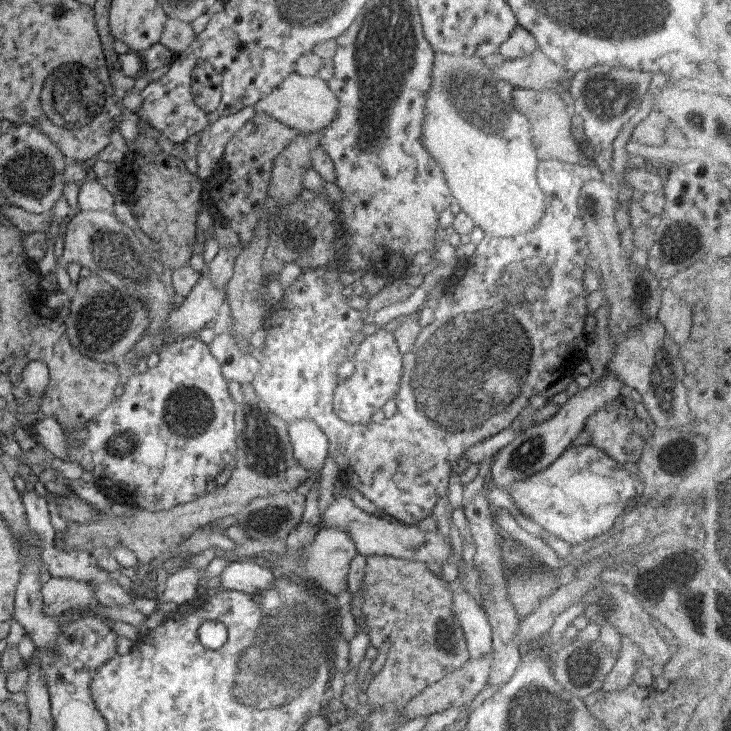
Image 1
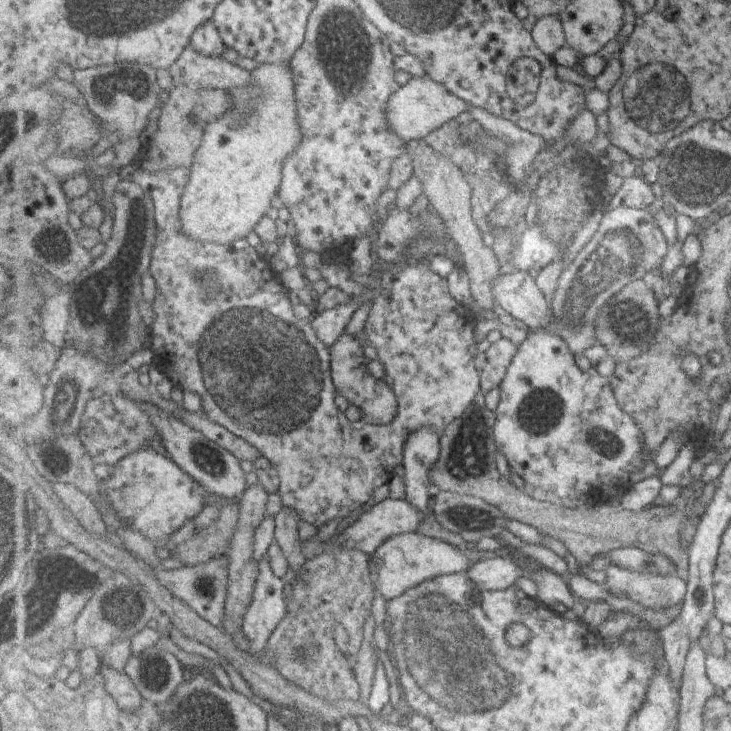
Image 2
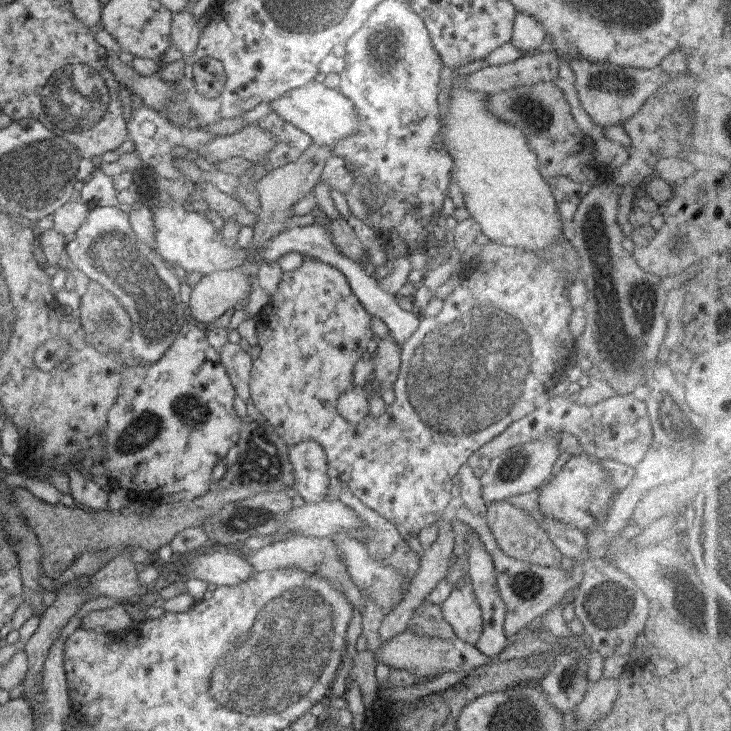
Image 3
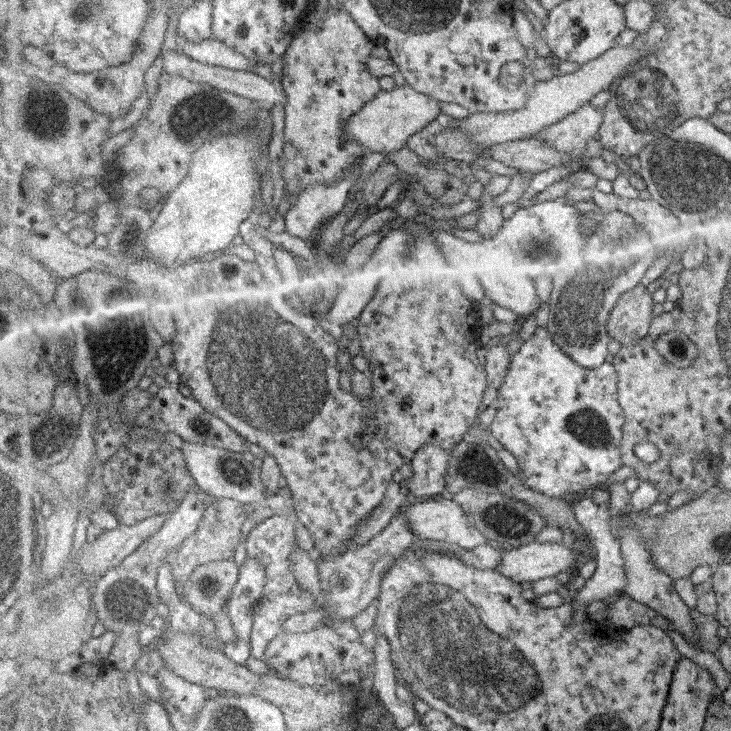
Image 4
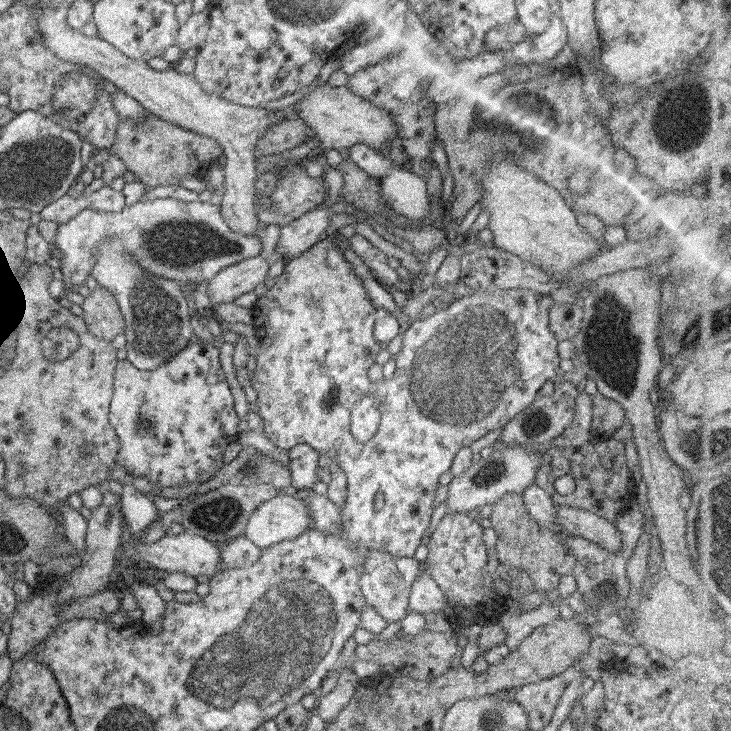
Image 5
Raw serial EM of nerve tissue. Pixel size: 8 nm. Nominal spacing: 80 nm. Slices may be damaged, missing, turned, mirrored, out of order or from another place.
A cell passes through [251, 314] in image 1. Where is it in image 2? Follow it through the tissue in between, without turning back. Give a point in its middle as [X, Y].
[446, 188]

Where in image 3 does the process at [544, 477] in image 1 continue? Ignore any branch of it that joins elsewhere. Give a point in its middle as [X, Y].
[579, 493]

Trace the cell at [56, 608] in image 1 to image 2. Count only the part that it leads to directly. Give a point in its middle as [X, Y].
[655, 591]

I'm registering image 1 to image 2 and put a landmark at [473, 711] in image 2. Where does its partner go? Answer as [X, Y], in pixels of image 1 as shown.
[257, 711]

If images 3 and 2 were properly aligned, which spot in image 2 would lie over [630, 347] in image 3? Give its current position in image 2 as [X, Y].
[100, 347]

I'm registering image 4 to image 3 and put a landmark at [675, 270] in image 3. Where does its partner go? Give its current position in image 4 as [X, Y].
[49, 271]

